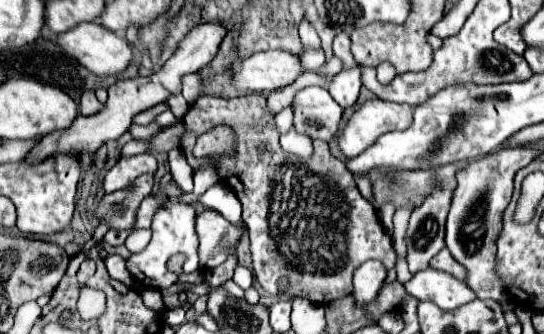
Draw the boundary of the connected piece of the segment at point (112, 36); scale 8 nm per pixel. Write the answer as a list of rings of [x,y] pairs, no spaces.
[[[79,23],[71,31],[65,31],[61,35],[53,37],[53,43],[61,47],[67,55],[71,55],[75,61],[79,61],[83,67],[87,67],[95,75],[115,75],[129,67],[131,63],[131,47],[127,45],[125,37],[97,25],[97,23]]]

